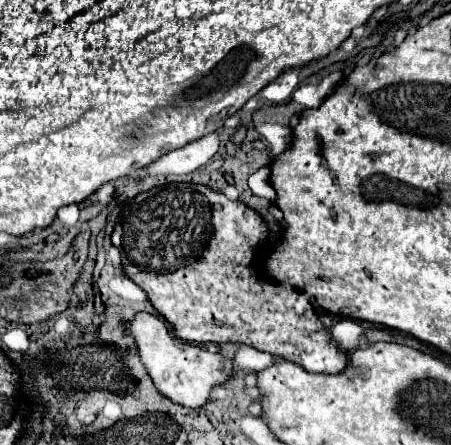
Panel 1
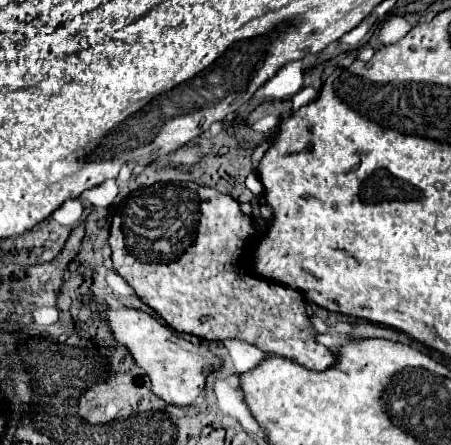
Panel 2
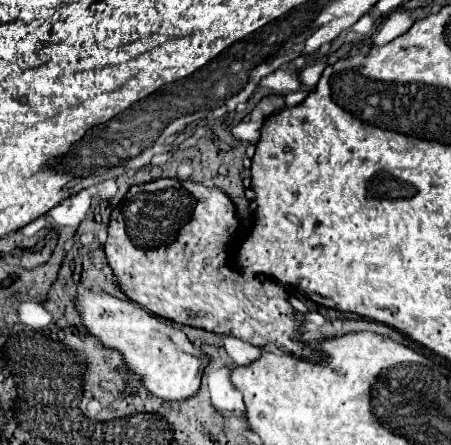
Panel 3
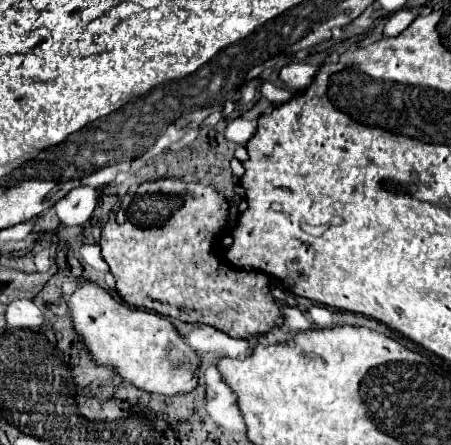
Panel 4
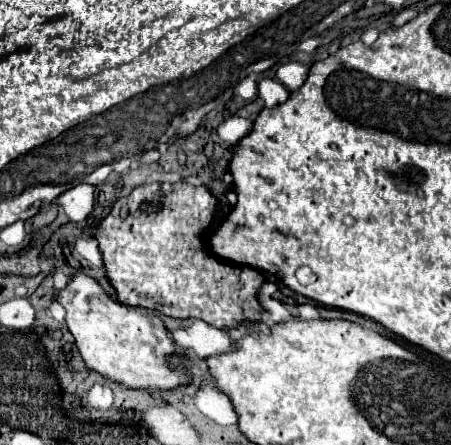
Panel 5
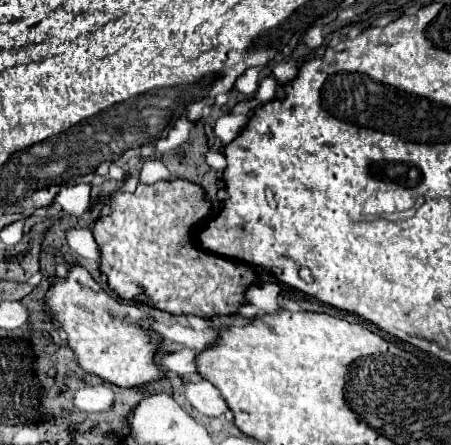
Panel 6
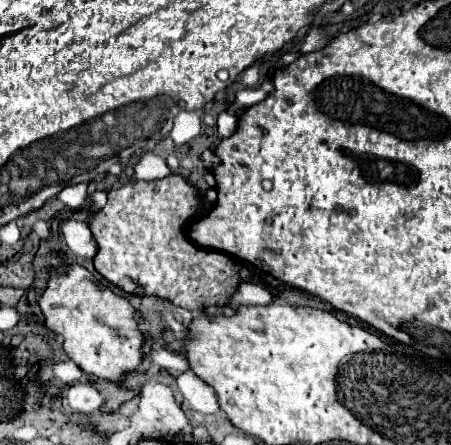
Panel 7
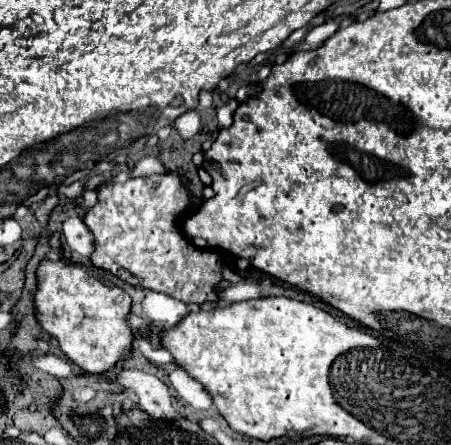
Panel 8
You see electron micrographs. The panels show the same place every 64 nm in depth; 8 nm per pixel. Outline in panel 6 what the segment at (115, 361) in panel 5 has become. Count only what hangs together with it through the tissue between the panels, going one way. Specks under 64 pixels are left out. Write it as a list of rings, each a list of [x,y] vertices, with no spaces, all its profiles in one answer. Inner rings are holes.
[[[74,266],[64,280],[56,278],[46,294],[46,306],[54,314],[56,322],[66,330],[68,344],[76,354],[78,364],[86,372],[124,388],[140,388],[164,378],[164,372],[154,362],[162,344],[160,334],[148,334],[134,321],[138,314],[136,306],[112,298],[88,278],[92,276],[82,266]]]

